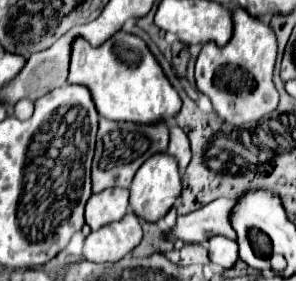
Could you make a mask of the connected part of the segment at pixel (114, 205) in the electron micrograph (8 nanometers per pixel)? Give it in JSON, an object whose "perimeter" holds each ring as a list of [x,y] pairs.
{"perimeter":[[[104,189],[86,203],[86,223],[92,231],[120,221],[128,213],[128,189]]]}

